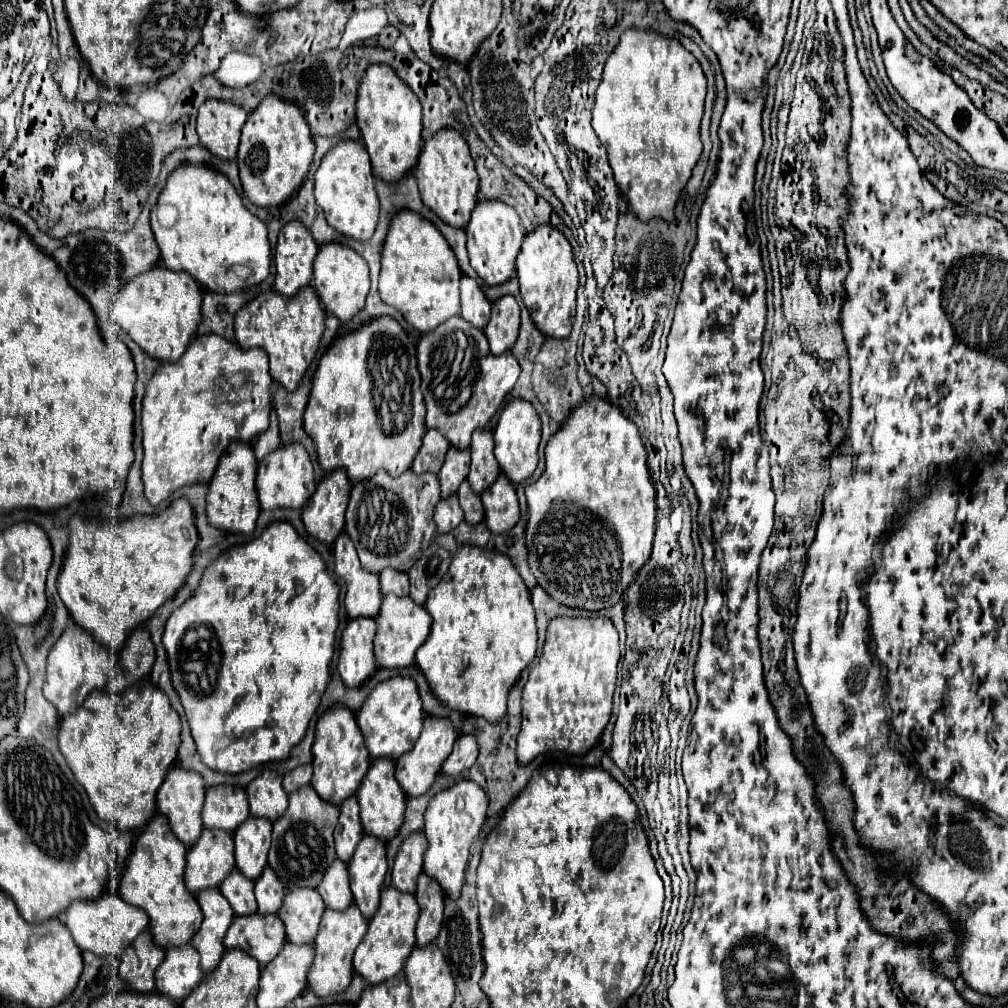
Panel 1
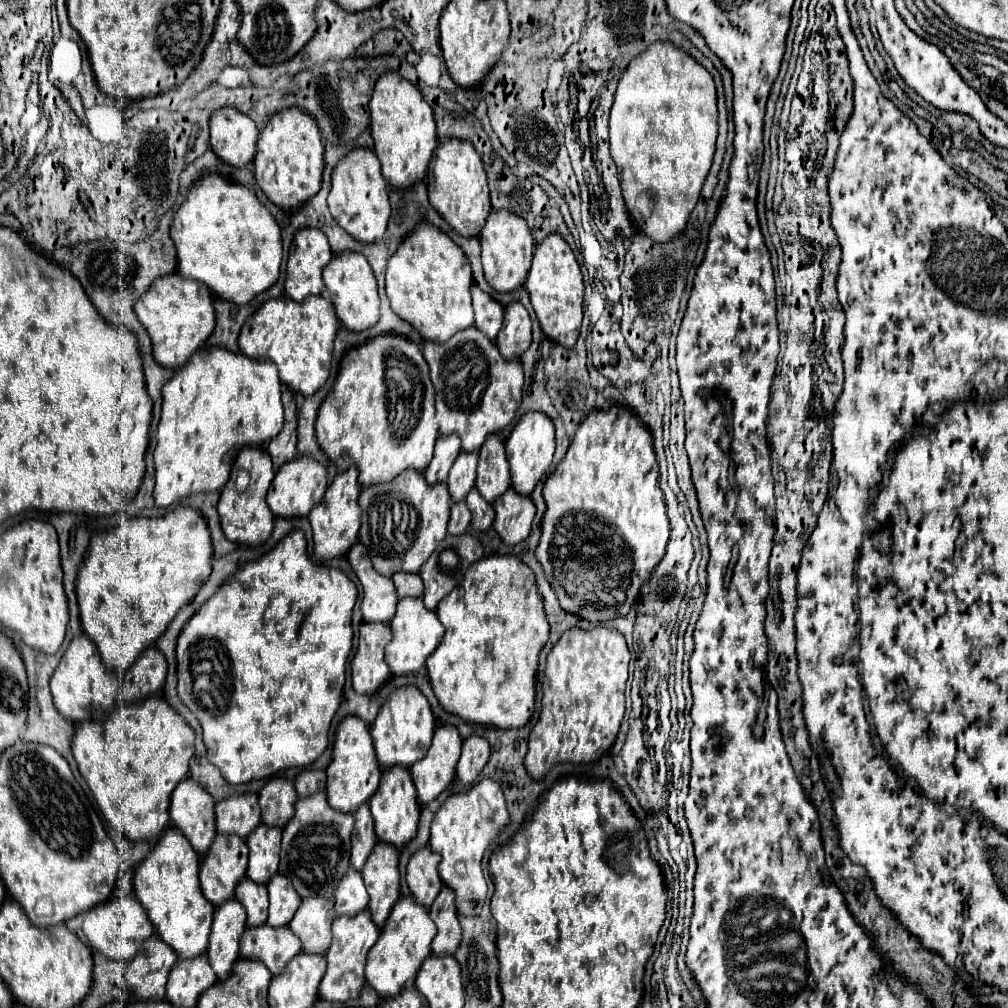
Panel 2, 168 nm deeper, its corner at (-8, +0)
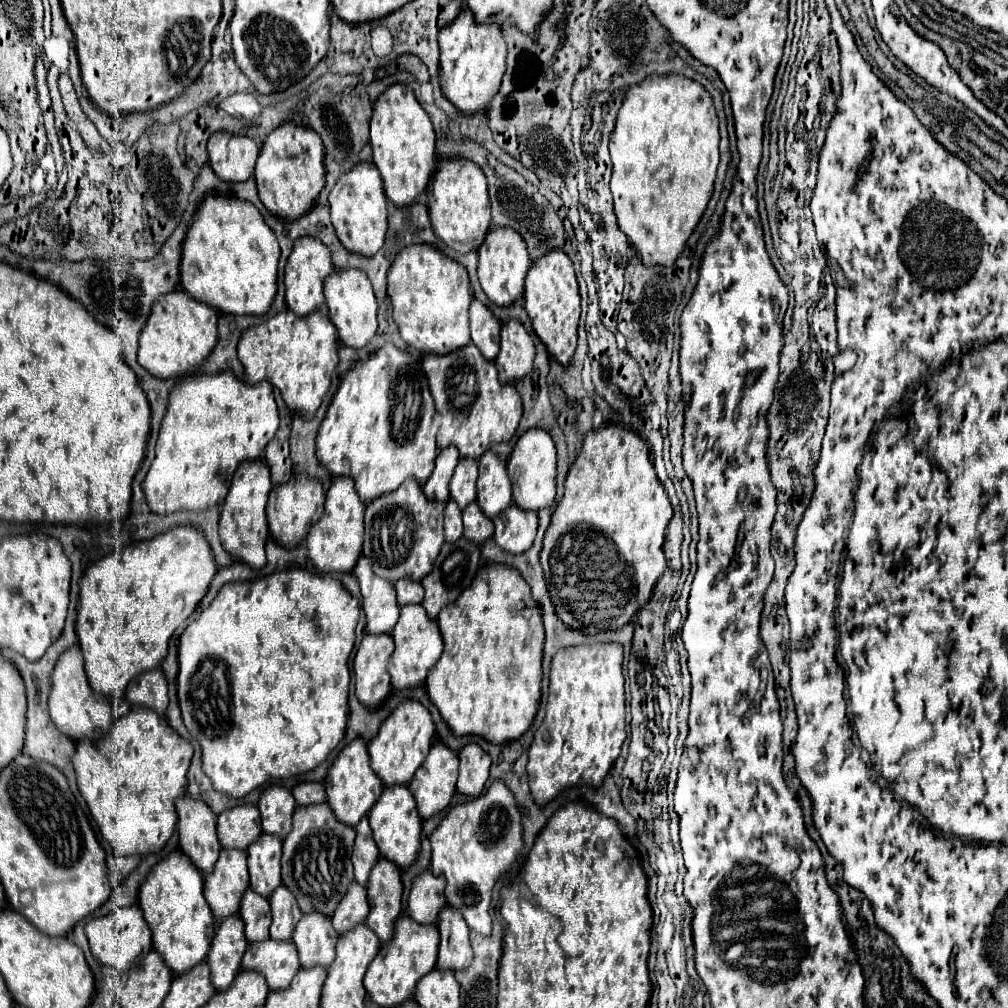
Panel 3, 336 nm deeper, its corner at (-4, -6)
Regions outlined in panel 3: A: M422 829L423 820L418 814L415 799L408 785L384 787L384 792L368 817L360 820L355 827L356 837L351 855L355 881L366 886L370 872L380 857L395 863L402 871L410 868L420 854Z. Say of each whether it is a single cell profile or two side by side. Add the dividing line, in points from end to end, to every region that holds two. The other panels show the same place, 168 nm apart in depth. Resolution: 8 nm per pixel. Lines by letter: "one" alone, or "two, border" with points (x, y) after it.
A: two, border (368, 817), (372, 838), (380, 856)

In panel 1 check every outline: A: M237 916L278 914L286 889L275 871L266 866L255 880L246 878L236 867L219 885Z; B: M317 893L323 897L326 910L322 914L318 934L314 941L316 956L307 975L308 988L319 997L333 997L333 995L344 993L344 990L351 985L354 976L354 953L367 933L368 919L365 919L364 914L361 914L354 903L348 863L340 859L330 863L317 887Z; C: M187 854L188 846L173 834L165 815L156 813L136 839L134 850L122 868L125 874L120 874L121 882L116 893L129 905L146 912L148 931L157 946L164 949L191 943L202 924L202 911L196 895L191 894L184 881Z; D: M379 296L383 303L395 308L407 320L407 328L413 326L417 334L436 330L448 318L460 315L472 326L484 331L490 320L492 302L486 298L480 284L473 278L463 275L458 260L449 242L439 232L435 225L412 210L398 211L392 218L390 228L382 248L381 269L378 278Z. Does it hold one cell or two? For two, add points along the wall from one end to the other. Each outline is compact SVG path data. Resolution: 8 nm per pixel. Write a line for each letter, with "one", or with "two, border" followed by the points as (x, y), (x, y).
A: two, border (254, 880), (253, 891), (258, 912)
B: two, border (353, 903), (345, 909), (326, 907)
C: one
D: two, border (463, 275), (459, 280), (460, 314)

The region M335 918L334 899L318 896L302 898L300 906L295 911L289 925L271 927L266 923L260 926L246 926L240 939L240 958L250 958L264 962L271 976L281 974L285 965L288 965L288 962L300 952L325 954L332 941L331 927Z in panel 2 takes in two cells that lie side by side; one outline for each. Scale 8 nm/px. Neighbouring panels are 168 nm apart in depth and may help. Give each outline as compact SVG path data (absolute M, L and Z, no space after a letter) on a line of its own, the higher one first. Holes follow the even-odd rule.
M318 896L302 898L289 924L301 941L302 952L325 954L332 941L331 927L335 918L334 899Z
M266 923L260 926L246 926L245 931L242 931L240 958L264 962L271 976L281 974L285 965L300 952L301 941L289 925L271 927Z

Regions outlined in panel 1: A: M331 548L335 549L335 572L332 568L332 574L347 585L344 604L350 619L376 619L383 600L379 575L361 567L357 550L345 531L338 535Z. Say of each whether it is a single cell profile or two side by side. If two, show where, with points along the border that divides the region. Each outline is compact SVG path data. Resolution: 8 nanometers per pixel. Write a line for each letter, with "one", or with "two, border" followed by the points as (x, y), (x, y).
A: one

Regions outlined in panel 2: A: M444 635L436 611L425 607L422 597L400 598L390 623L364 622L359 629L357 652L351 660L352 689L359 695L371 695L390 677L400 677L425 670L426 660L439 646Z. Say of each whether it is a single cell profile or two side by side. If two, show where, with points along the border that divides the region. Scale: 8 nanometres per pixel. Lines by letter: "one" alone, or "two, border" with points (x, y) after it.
A: two, border (388, 624), (391, 637), (384, 648), (383, 660), (393, 675)

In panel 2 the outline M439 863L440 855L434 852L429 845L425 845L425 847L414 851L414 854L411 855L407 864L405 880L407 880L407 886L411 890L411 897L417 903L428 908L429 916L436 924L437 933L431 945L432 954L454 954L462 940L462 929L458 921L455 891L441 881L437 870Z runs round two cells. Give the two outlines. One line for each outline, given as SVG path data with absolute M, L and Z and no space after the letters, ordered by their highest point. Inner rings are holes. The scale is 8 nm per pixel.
M429 845L414 851L407 864L405 880L417 903L429 908L443 887L438 874L440 855Z
M443 885L429 906L428 912L437 928L431 945L432 954L454 954L462 940L462 929L455 904L455 891Z

